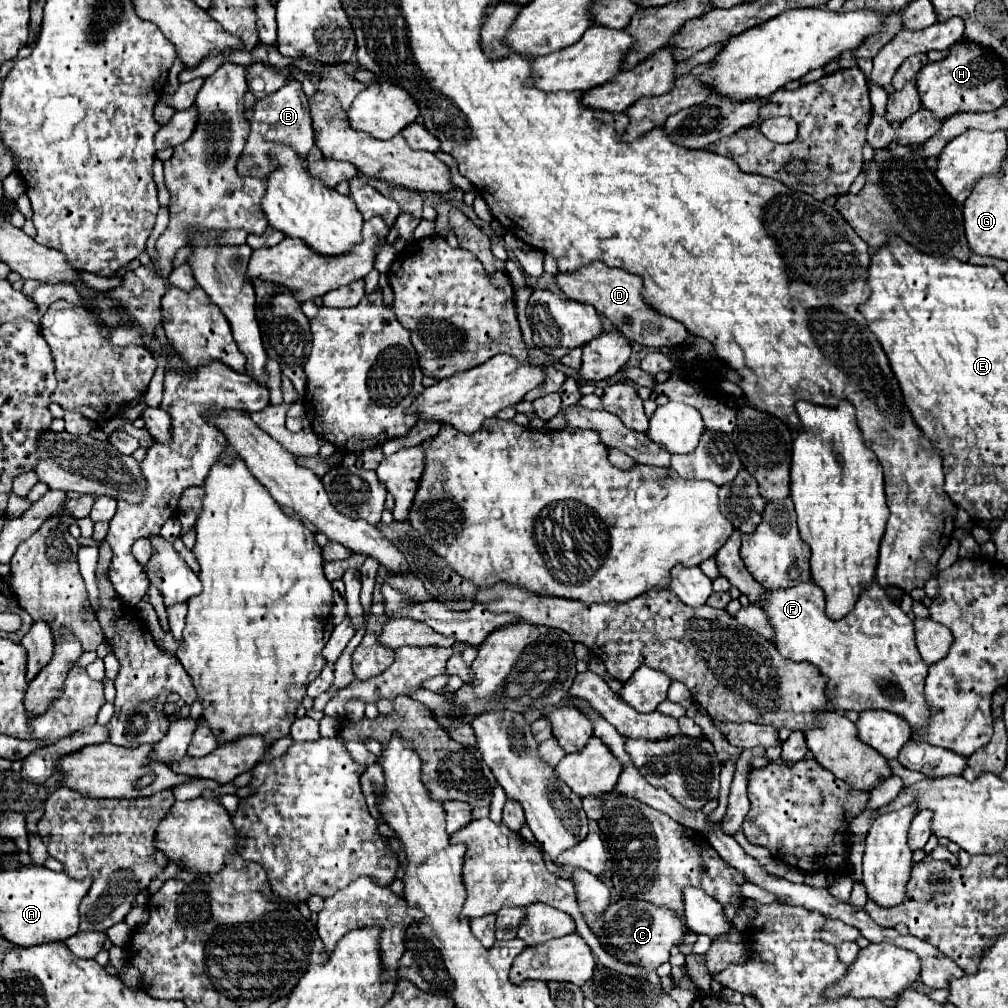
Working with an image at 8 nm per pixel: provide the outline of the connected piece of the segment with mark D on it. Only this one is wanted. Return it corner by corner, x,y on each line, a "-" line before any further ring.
595,261
591,265
579,267
575,273
557,273
557,285
561,291
573,299
593,305
599,313
603,313
625,337
635,343
647,347
677,347
687,339
687,329
681,327
679,321
657,313
645,299
643,299
643,279
639,275
627,273
623,269
607,267
603,261

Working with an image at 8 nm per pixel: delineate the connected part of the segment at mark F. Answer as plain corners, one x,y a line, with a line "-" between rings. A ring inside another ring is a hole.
811,579
807,583
799,583
789,589
771,591
765,589
761,595
761,609
767,615
767,621
771,623
775,631
775,647
781,655
793,659
793,661
807,661
819,669
823,677
827,677
827,703
833,711
867,711
867,709
887,709
897,715
903,715
911,729
915,731
925,723
929,717
929,707
923,701
923,685
927,677
927,665
921,659
917,647
915,647
915,635
913,635
913,621
901,611
897,601
891,601
883,587
873,581
865,591
859,595
855,607
851,613
847,613
843,619
829,619
825,613
825,593
823,589

